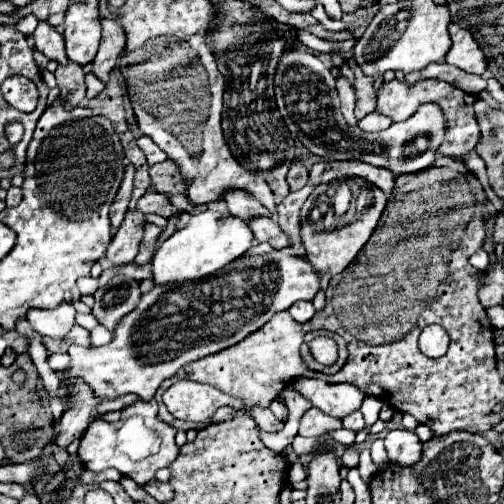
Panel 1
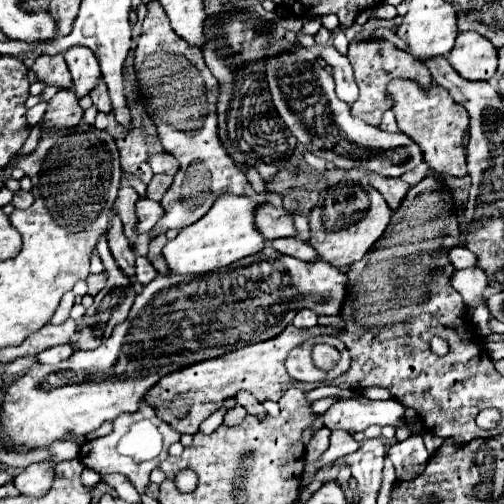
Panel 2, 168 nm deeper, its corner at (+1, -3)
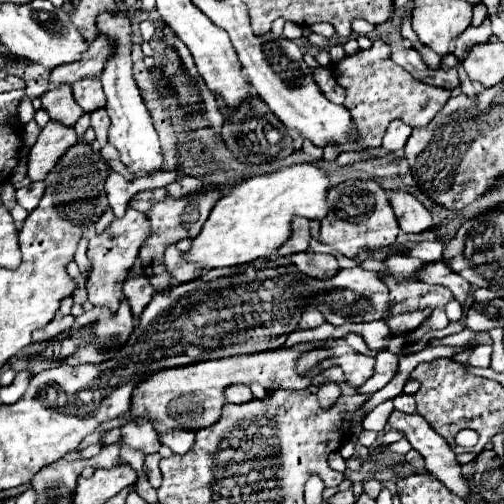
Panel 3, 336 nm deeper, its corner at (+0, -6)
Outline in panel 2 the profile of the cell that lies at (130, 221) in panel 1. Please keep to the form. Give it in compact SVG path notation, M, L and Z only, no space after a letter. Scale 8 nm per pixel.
M120 186L118 190L118 198L114 202L114 210L116 214L122 218L124 222L124 232L128 236L130 242L136 240L136 232L134 232L134 224L136 224L136 212L134 212L134 204L138 200L138 192L132 186Z

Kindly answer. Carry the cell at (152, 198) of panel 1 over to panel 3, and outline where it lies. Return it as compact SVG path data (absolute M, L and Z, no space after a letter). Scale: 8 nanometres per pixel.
M127 209L123 219L115 219L103 233L93 235L89 239L89 259L93 261L93 269L87 277L89 285L87 285L87 293L89 293L89 301L93 305L105 305L111 311L117 311L119 301L123 299L123 279L125 273L133 267L133 261L139 253L139 247L143 245L143 241L147 239L151 227L147 223L147 215L139 213L135 209Z

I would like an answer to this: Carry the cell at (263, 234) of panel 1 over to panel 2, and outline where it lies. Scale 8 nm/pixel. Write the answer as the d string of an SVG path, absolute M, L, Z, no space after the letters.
M290 238L290 240L274 240L274 242L270 242L270 246L276 248L278 252L286 254L286 256L294 256L294 258L304 260L304 262L316 262L316 260L320 258L318 252L316 252L310 244L306 244L306 242L298 240L298 238Z

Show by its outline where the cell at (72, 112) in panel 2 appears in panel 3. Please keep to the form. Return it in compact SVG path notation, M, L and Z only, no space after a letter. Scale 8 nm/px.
M47 123L29 151L29 179L41 181L51 171L57 159L77 143L75 127L63 127L63 123Z

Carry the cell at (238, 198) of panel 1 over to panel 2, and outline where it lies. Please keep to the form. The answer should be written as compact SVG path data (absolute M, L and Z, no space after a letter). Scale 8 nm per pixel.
M262 204L262 208L258 208L256 220L258 220L258 230L262 232L262 236L266 240L296 236L292 214L284 208L274 208L272 204Z

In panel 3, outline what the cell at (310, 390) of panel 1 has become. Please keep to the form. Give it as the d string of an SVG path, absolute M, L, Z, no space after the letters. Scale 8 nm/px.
M393 411L393 413L389 415L389 419L387 419L387 427L397 429L397 431L401 431L401 433L405 435L405 439L413 445L413 449L419 451L419 453L425 457L425 461L427 461L427 463L425 463L427 471L433 473L449 491L453 491L455 495L459 495L459 497L463 497L463 499L469 495L469 485L465 483L465 477L463 477L463 473L459 471L459 463L457 463L457 459L455 459L455 453L449 449L449 445L445 443L445 439L441 439L441 435L437 435L435 429L433 429L421 415L417 415L417 413L407 415L407 413L401 413L401 411Z

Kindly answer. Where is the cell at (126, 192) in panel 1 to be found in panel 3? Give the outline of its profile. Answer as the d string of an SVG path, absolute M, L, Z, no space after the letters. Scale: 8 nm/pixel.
M127 271L127 279L123 281L123 293L125 293L135 317L141 315L139 311L145 309L145 305L151 301L151 295L153 295L151 285L147 283L145 275L143 273L135 275L133 271Z

